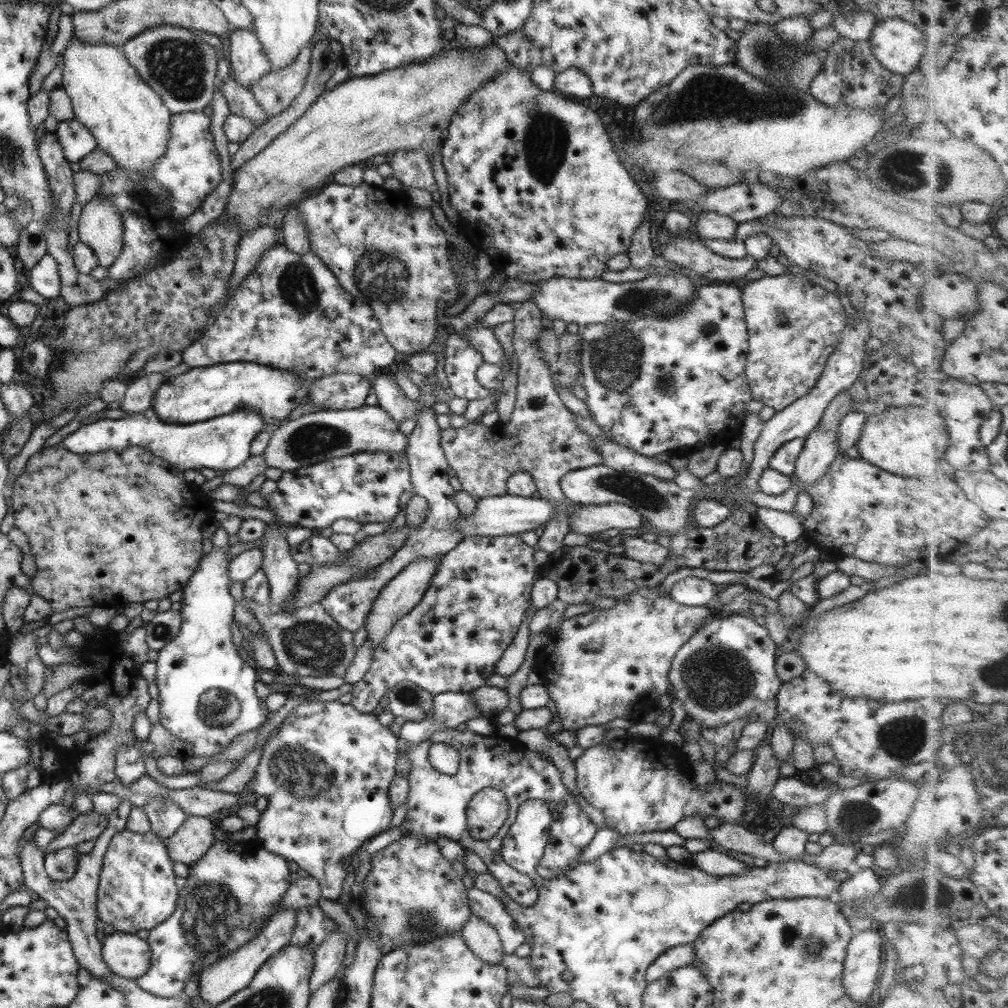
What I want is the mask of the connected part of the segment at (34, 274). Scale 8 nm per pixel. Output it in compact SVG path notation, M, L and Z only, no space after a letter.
M44 254L35 266L28 269L28 287L46 299L59 296L60 278L57 269L56 260Z

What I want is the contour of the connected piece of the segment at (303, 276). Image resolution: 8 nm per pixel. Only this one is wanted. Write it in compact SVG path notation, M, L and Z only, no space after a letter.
M278 239L278 244L269 247L259 259L259 262L251 269L251 272L241 281L241 284L230 294L226 303L217 313L214 319L206 328L205 333L201 335L198 342L192 342L181 352L182 362L187 364L188 368L205 368L211 365L217 365L228 362L252 362L258 365L271 367L272 369L291 371L297 373L304 381L312 381L315 378L323 378L325 375L335 374L336 372L353 373L370 379L380 370L390 370L394 366L395 350L386 341L380 330L378 321L373 316L373 311L368 303L361 302L361 299L353 298L348 292L345 292L339 286L336 278L330 273L330 270L314 256L313 253L293 254L289 252Z

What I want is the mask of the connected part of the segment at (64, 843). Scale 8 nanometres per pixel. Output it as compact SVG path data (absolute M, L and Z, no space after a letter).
M91 812L87 815L78 815L53 840L50 840L43 850L44 854L61 850L68 846L75 846L80 842L94 840L106 825L105 815Z

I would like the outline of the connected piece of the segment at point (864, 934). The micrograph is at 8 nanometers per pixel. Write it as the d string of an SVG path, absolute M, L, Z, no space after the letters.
M869 927L864 931L854 931L848 945L846 946L846 955L842 972L842 983L845 992L850 996L851 1002L866 1005L869 1002L871 990L876 989L878 982L877 973L880 972L881 958L881 938L877 929Z

